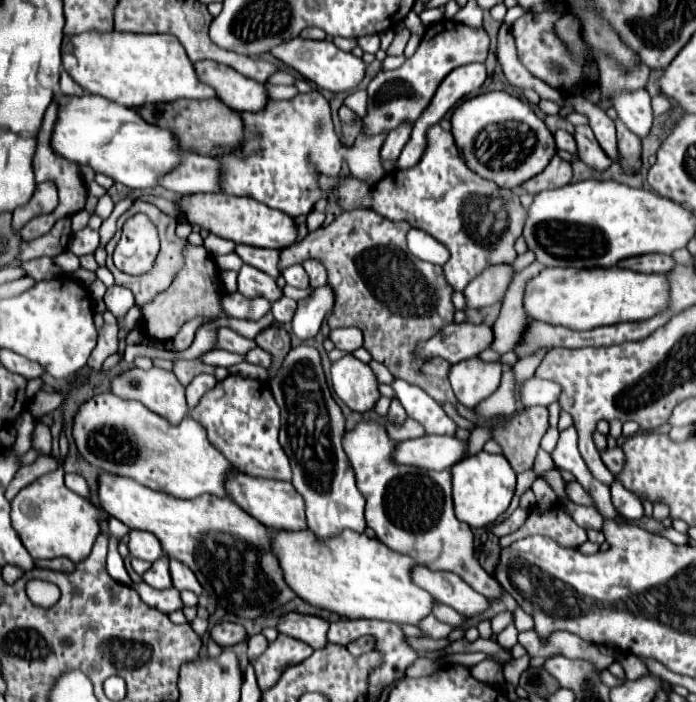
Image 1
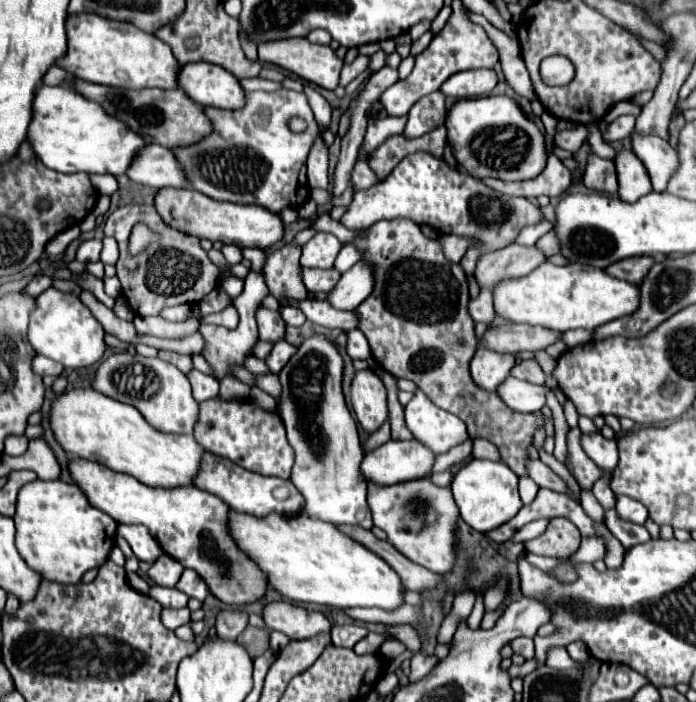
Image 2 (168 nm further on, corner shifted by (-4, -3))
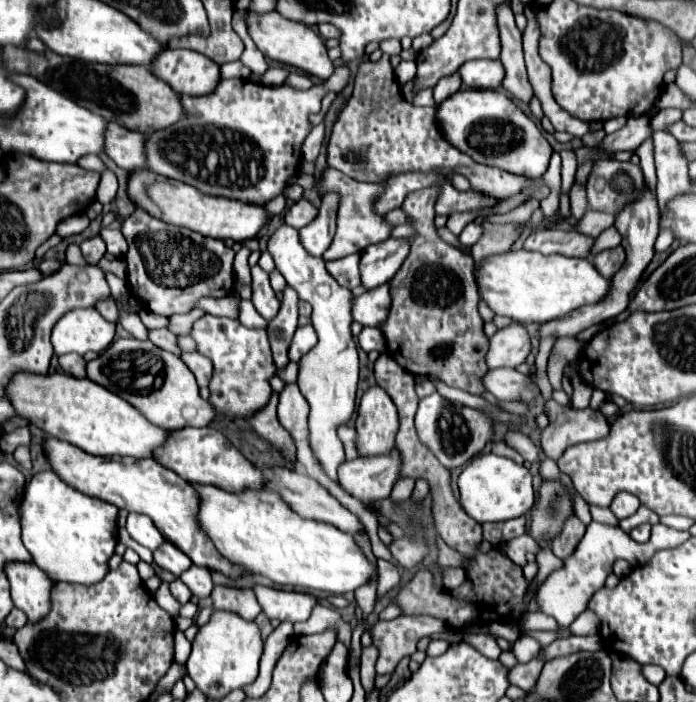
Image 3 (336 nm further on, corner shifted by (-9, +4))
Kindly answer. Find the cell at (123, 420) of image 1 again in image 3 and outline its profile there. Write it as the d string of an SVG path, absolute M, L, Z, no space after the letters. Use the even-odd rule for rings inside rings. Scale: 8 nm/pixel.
M14 373L8 381L6 391L18 417L40 427L50 437L68 441L92 455L130 455L134 459L152 459L154 449L158 449L166 439L166 429L150 423L136 407L132 407L122 397L114 395L106 387L86 379L76 379L66 373Z

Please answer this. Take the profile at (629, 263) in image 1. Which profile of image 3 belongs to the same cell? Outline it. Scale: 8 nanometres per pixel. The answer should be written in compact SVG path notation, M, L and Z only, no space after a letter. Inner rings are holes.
M614 247L614 249L606 249L600 251L594 259L592 259L594 267L598 269L600 275L604 275L606 279L612 279L614 273L622 267L624 263L624 249L622 247Z

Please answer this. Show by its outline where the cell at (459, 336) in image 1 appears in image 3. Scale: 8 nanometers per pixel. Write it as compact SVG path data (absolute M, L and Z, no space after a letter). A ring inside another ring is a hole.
M644 191L644 195L640 197L640 201L628 205L618 217L616 217L616 229L620 231L622 235L622 247L626 251L626 261L622 265L622 269L610 279L610 291L608 291L608 297L604 297L602 301L598 301L596 305L584 305L572 313L568 313L566 317L560 317L556 321L548 321L542 325L540 333L542 337L546 335L558 335L558 337L574 337L578 335L580 331L592 327L592 325L598 325L602 321L608 321L608 319L614 319L616 315L620 315L628 303L630 303L630 293L634 291L634 287L638 285L640 281L640 275L642 271L648 267L648 263L652 261L654 257L654 241L656 241L656 235L658 235L658 221L660 221L660 215L658 215L658 203L656 203L656 197L650 195L648 191Z

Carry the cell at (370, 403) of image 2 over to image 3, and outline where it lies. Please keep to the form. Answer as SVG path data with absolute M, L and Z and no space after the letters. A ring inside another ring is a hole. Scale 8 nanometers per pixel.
M370 387L358 407L356 449L360 457L388 455L398 433L398 413L382 387Z

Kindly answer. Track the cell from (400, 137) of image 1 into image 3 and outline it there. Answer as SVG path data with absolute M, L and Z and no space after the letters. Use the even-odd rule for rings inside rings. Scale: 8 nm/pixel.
M458 73L448 75L448 77L442 77L442 79L436 83L436 87L434 87L436 105L440 105L444 99L448 99L452 93L456 93L460 87L462 87L462 79L460 79Z

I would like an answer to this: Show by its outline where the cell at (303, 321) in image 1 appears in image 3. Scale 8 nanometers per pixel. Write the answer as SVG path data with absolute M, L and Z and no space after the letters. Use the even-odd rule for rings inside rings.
M386 239L384 243L370 245L362 251L362 285L374 289L390 281L396 275L396 269L404 263L410 253L410 245L406 239Z

